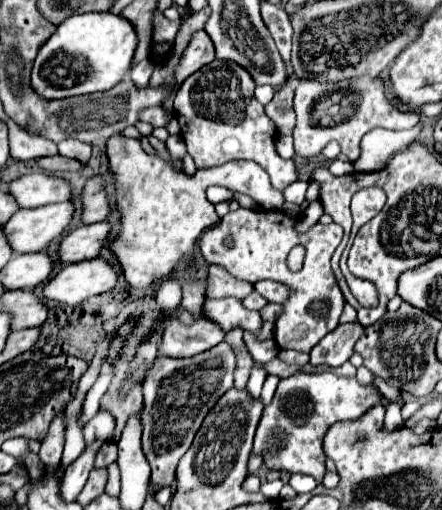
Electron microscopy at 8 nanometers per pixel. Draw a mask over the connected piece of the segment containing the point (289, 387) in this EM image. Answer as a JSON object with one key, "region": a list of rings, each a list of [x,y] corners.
{"region":[[[329,371],[323,373],[295,373],[281,379],[273,401],[263,409],[253,455],[263,457],[269,471],[289,471],[311,475],[317,483],[325,477],[325,453],[323,435],[325,431],[341,419],[359,419],[373,405],[387,405],[389,399],[377,393],[371,385],[357,383],[355,377],[337,377]]]}

